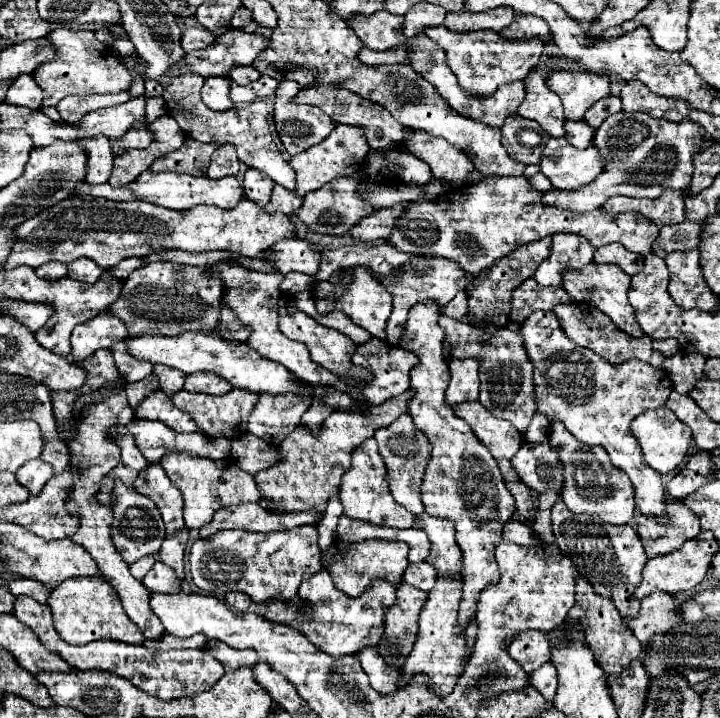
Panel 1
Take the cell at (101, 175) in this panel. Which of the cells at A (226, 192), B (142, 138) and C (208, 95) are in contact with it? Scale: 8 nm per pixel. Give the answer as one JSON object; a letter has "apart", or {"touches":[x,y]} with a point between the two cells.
{"A":{"touches":[95,183]},"B":{"touches":[111,147]},"C":"apart"}

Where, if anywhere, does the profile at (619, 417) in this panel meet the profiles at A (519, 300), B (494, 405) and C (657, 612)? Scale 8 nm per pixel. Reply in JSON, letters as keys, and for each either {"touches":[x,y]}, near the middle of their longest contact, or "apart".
{"A":{"touches":[536,310]},"B":{"touches":[532,369]},"C":"apart"}

